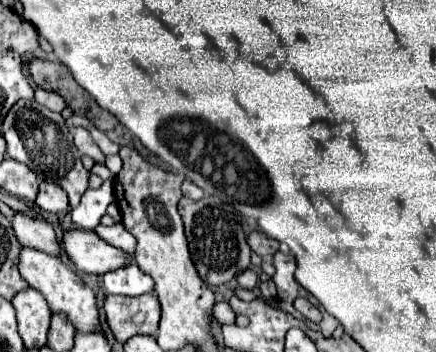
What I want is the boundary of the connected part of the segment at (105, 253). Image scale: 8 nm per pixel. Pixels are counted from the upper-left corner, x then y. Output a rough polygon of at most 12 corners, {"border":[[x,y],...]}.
{"border":[[67,231],[63,247],[75,267],[103,275],[133,263],[127,251],[93,231]]}

